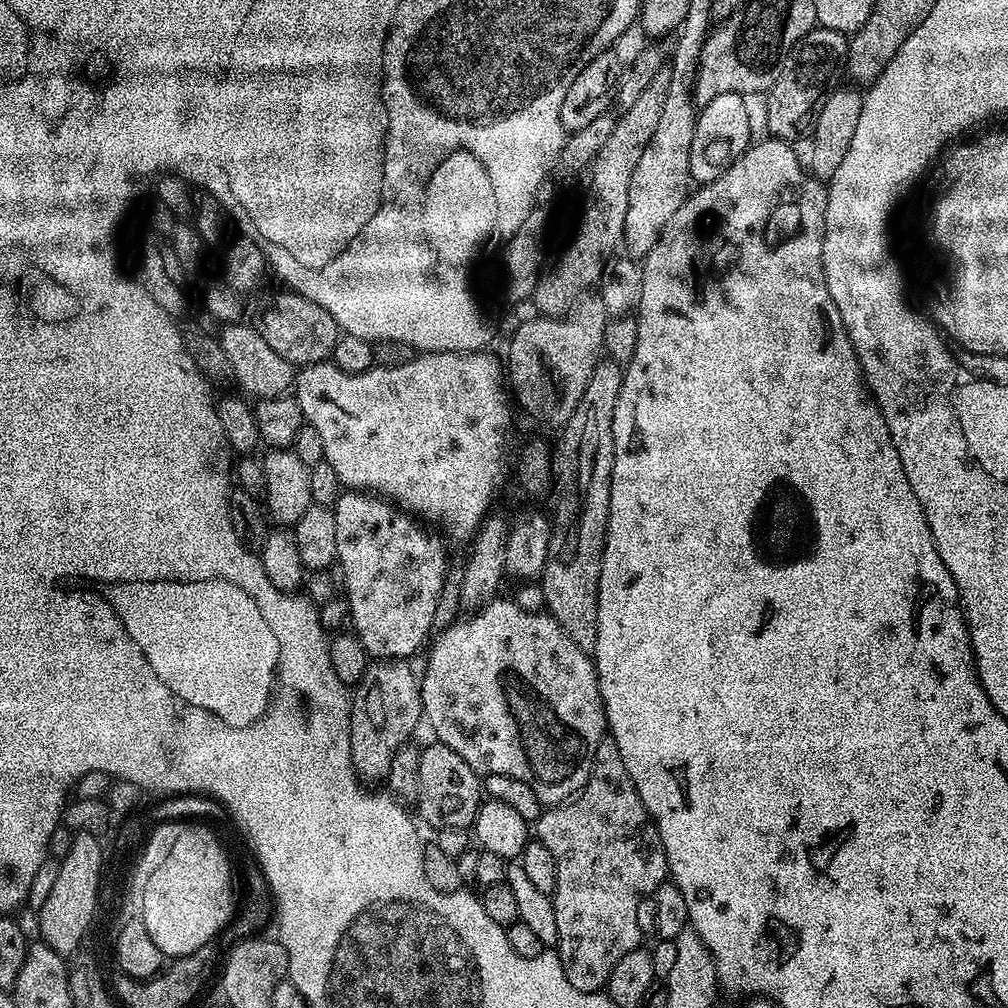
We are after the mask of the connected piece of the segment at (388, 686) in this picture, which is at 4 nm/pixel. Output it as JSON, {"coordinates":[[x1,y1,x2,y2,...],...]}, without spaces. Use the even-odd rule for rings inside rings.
{"coordinates":[[407,659,376,660,369,663,368,669,360,683,355,685,350,696,350,754,356,767,356,775,361,781,368,780,387,781,390,762,394,762,394,754,402,744,409,743,413,739,416,727,422,724,424,707,420,697,420,681,417,673,412,673,412,668]]}

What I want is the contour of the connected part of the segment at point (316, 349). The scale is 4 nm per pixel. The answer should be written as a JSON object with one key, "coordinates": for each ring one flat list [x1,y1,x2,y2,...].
{"coordinates":[[291,290,283,291,277,296,268,296,265,300,258,301,250,308,252,327,258,330,258,334,262,334,262,338,266,338,274,354,282,354,282,358,286,358,286,362,294,366,325,363,331,357,336,343,340,341,340,327,330,313,322,310,322,306]]}

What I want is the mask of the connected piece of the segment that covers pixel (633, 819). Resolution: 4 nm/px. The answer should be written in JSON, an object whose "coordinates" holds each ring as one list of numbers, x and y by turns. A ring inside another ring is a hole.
{"coordinates":[[605,734,602,742,598,742,598,750,594,750,594,758,592,759,592,773,588,775,588,780,583,784,579,792,565,800,563,804,553,804,541,811,540,817,534,821,534,836,535,839,542,841,550,849,550,854,554,854,554,866,558,866,558,882,551,898,554,906,554,915,558,918,558,938,556,939,555,947,558,949,558,955,562,962,562,970,566,974,566,982,570,982,570,986,574,986,574,990,579,992,599,992,607,985,610,978,610,970,614,970,614,966,618,966,619,960,626,954,630,954,630,950,641,947,642,940,640,939,642,939,642,933,638,926,638,902,641,896,652,894,669,875,668,859,664,853,656,823,649,816,638,790,626,770,626,762,622,762,622,754,618,754,618,742,614,742,611,734]]}

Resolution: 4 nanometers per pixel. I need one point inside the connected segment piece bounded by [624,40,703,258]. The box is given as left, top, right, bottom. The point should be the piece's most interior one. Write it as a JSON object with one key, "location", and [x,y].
{"location":[660,186]}

